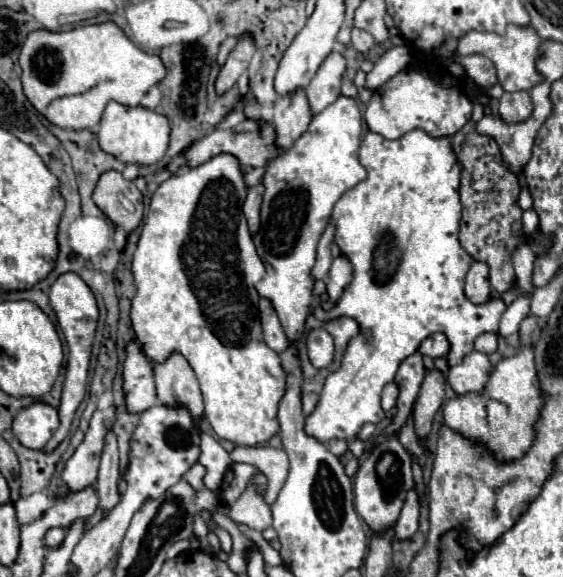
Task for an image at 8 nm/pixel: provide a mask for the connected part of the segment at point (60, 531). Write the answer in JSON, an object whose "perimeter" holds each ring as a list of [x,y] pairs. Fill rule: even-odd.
{"perimeter":[[[50,528],[44,536],[44,542],[48,548],[52,546],[60,546],[60,542],[64,540],[64,528]]]}

